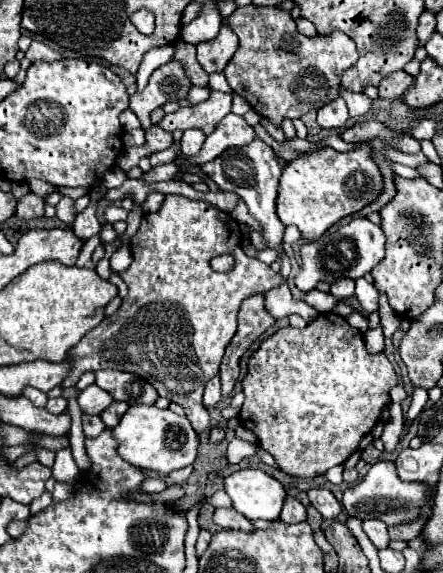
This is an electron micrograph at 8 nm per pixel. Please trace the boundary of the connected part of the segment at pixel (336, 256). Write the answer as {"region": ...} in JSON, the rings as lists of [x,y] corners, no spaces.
{"region":[[[353,218],[347,226],[335,230],[331,236],[325,234],[315,242],[307,242],[301,246],[301,270],[295,276],[295,286],[301,292],[315,290],[319,282],[333,284],[339,278],[361,278],[375,264],[379,264],[385,256],[385,234],[379,226],[375,226],[367,218]]]}

